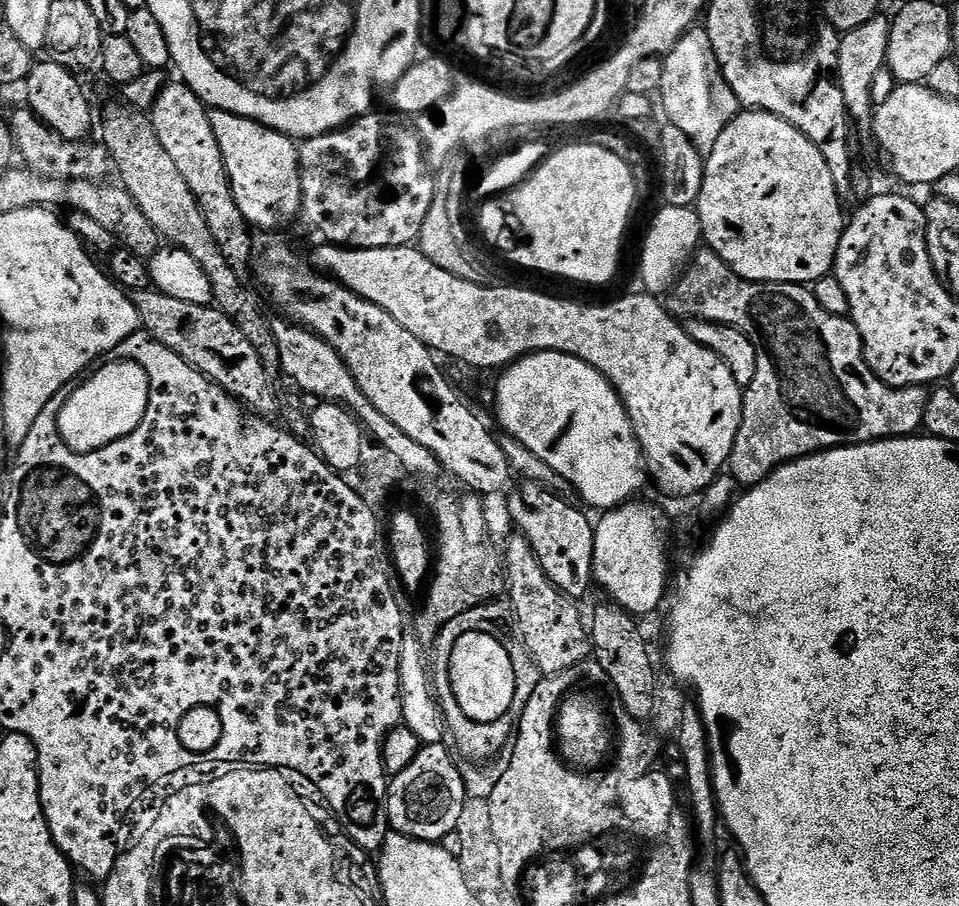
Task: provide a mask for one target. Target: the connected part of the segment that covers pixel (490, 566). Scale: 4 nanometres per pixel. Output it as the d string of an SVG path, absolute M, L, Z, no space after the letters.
M448 486L436 492L436 513L431 515L432 520L440 516L440 523L434 526L434 532L440 535L440 557L438 555L435 557L434 571L431 573L426 591L428 590L428 598L431 602L430 614L434 618L440 615L438 620L441 625L464 614L464 608L472 610L479 602L486 604L501 599L506 592L504 561L497 545L488 535L482 499L476 494L460 492L452 492L451 487Z

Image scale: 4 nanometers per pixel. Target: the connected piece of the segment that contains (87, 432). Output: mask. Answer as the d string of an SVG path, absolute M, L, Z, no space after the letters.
M132 358L118 363L110 360L105 364L79 383L60 407L56 419L59 436L72 452L92 453L121 440L136 430L145 417L146 407L149 406L149 378L142 366L138 366Z

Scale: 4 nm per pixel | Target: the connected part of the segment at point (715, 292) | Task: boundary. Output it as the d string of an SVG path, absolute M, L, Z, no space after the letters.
M704 246L688 261L680 279L673 284L671 292L667 293L666 307L677 318L728 324L732 328L737 328L742 334L746 334L746 338L750 338L750 342L754 342L758 354L758 370L754 374L754 382L750 382L750 386L743 389L742 422L738 426L738 438L734 438L734 450L726 465L727 471L732 474L740 486L751 486L762 482L776 468L781 468L782 465L803 456L809 456L815 452L824 452L827 448L845 448L848 444L872 444L875 440L886 440L898 436L915 436L924 427L929 389L924 386L918 388L889 388L887 384L883 384L874 374L874 370L870 370L870 366L866 362L864 343L851 319L847 315L835 316L827 313L816 301L814 292L807 287L798 284L758 284L754 280L747 280L739 276L717 252Z

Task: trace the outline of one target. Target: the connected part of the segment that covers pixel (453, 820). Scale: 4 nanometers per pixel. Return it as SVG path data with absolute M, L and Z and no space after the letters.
M425 744L421 747L420 752L417 754L413 761L410 762L408 766L400 773L393 775L391 777L390 783L388 785L388 823L390 825L391 831L400 832L404 836L408 836L412 840L422 840L425 842L441 842L446 834L450 834L451 831L459 829L461 827L460 819L462 818L462 806L465 802L465 792L463 786L463 778L460 777L459 770L457 768L457 761L452 760L453 753L447 752L447 747L444 744Z

